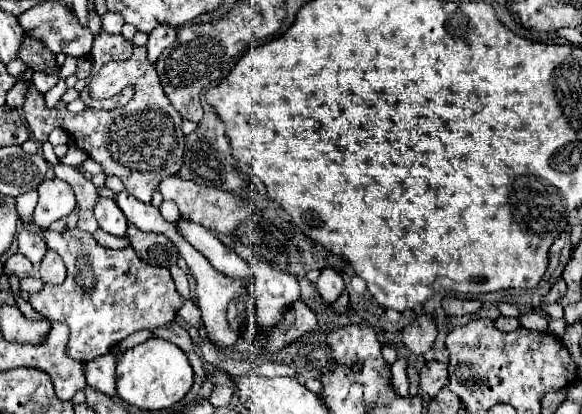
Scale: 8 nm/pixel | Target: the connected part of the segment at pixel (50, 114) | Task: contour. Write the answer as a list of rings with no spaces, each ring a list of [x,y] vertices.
[[[134,46],[132,60],[136,62],[136,94],[126,106],[98,112],[86,110],[80,114],[72,114],[66,108],[48,110],[44,104],[44,94],[38,94],[38,90],[34,90],[34,84],[30,82],[22,110],[34,138],[40,144],[48,140],[48,134],[54,128],[64,128],[82,152],[86,152],[90,158],[104,166],[106,176],[118,176],[134,198],[150,202],[154,190],[158,188],[158,182],[176,174],[182,166],[182,116],[166,100],[156,68],[150,66],[150,60],[146,58],[146,46]]]

